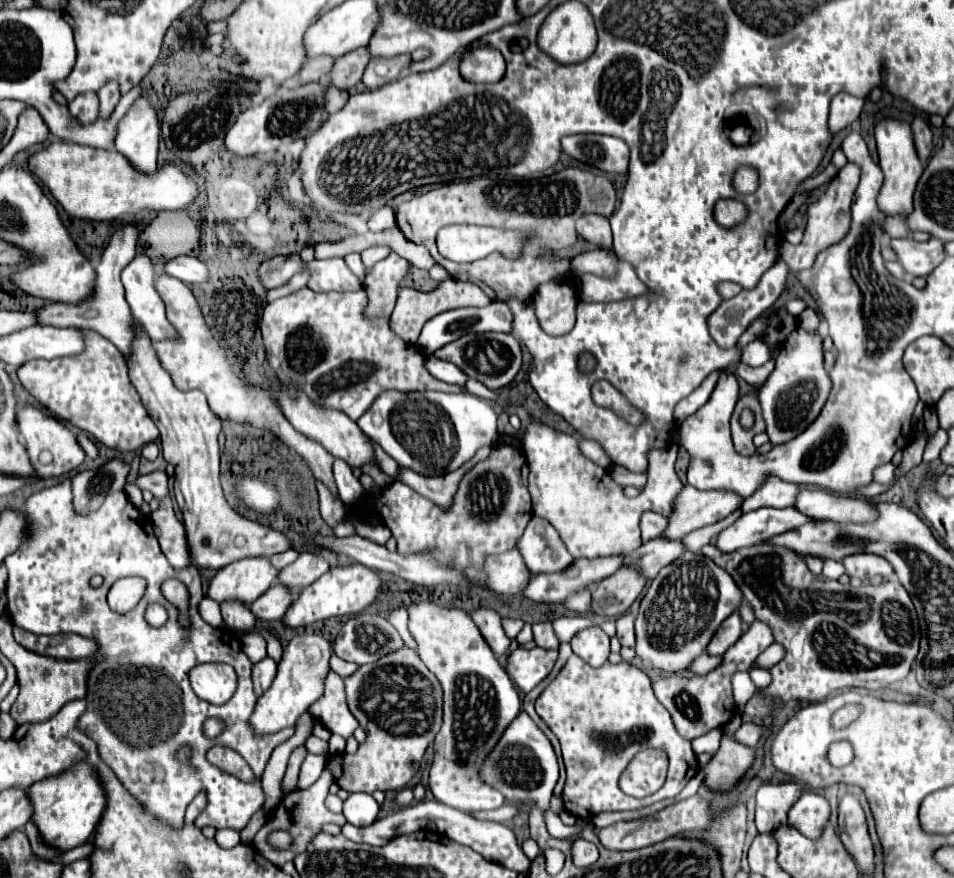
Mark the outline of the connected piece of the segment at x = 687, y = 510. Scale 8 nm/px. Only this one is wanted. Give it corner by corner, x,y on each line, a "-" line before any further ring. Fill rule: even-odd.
685,486
675,500
675,516
669,518
669,528
665,532
671,540
681,540
697,528
717,524
719,520
741,508
743,496
723,490
697,490

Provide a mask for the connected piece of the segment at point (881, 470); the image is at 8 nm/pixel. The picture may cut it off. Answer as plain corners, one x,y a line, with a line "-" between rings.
889,462
889,464
883,464
875,470
875,482
881,482
881,484
887,484
893,480
893,472
895,472
895,466

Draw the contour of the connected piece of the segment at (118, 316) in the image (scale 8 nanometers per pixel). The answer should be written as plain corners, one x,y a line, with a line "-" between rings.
123,226
115,236
111,238
109,246
103,252
101,264
95,268
97,278
93,286
93,294
79,304
49,304
37,312
39,324
49,324
49,326
61,326
61,328
79,328
79,330
93,330
107,338
115,348
129,358
133,352
133,340
135,340
135,328
133,328
133,316
131,310
125,302
125,292
123,284
119,280
121,270
135,258
135,242
137,242
137,226

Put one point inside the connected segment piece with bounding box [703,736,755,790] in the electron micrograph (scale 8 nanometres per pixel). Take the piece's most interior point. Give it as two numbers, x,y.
729,764

